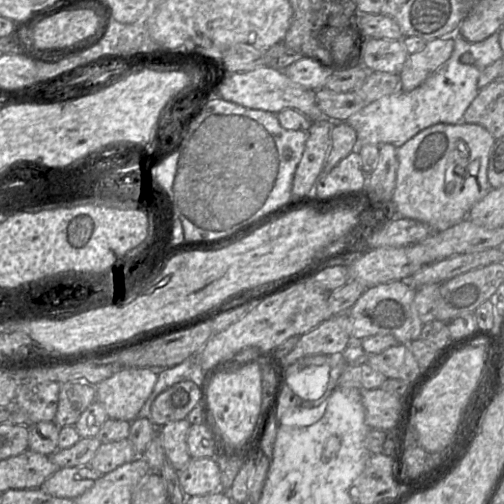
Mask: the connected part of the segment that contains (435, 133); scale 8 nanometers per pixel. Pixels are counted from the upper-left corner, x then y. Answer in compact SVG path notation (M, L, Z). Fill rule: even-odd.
M464 121L435 124L416 134L397 148L396 185L387 215L420 221L434 232L466 219L470 209L492 189L487 171L494 142L484 127Z

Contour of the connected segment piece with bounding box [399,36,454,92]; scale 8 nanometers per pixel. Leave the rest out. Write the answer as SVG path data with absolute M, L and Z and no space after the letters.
M454 36L428 41L425 48L409 54L399 74L400 90L410 92L419 87L433 72L451 57Z

